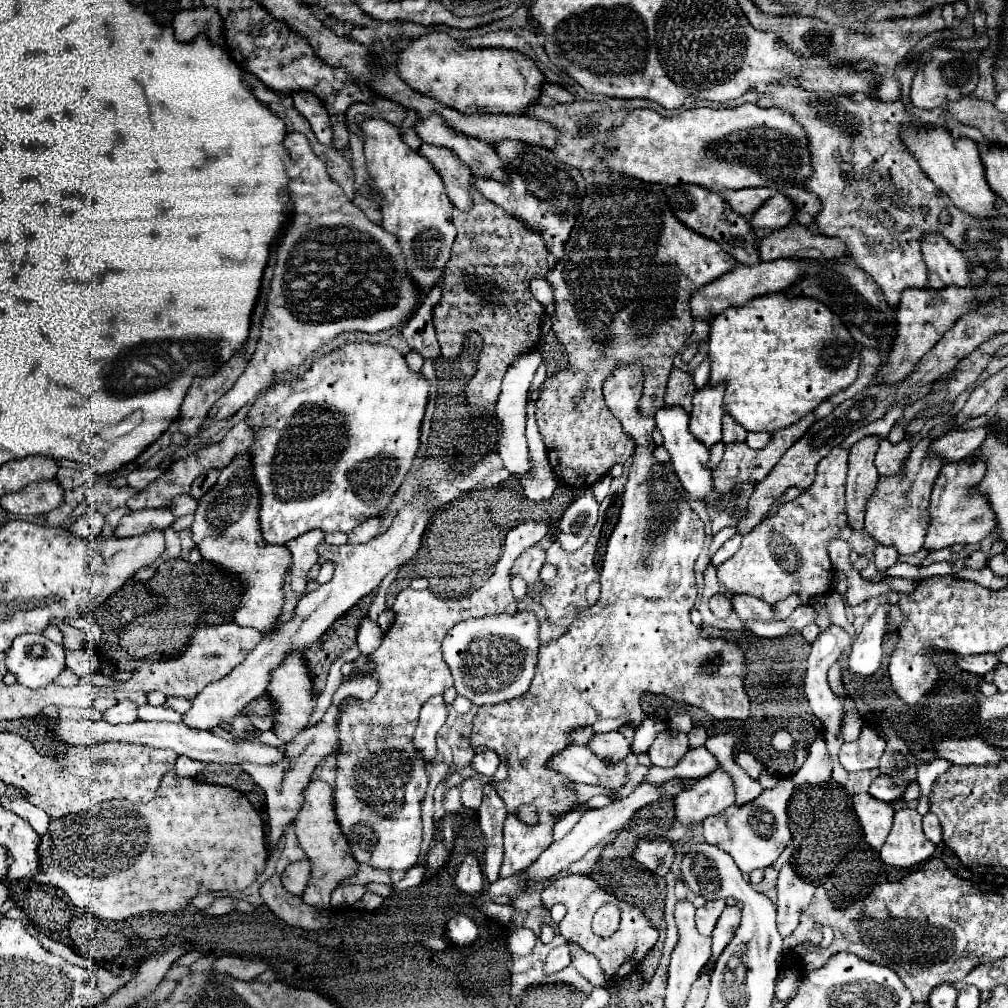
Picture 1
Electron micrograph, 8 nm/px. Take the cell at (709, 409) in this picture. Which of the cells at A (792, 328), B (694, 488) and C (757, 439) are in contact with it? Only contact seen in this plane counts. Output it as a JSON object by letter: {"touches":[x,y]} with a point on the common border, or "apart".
{"A":{"touches":[724,394]},"B":{"touches":[693,435]},"C":"apart"}

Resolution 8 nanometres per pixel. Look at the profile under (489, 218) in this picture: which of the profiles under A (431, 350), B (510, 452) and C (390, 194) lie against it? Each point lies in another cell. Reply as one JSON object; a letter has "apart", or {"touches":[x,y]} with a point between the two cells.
{"A":{"touches":[432,320]},"B":{"touches":[504,376]},"C":{"touches":[452,244]}}

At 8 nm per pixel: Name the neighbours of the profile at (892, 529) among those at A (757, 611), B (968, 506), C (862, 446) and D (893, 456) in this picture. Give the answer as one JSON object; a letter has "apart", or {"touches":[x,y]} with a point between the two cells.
{"A":"apart","B":{"touches":[928,504]},"C":{"touches":[868,503]},"D":{"touches":[900,466]}}

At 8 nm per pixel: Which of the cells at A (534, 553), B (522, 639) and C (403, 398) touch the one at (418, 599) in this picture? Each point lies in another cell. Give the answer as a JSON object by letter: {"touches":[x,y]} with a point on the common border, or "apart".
{"A":{"touches":[517,557]},"B":{"touches":[452,627]},"C":"apart"}

